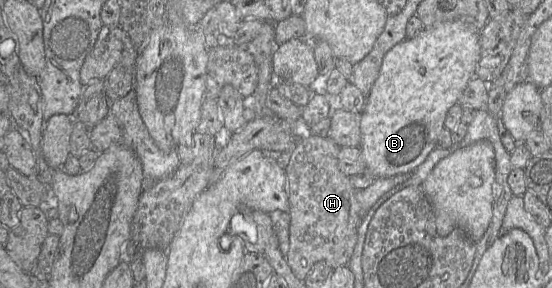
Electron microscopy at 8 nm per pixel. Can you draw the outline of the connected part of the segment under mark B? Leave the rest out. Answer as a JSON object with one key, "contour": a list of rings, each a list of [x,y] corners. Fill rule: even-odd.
{"contour":[[[446,21],[434,24],[432,27],[424,28],[414,38],[405,39],[391,48],[383,58],[379,76],[375,80],[369,95],[366,98],[365,106],[361,112],[360,133],[361,142],[360,149],[363,154],[366,169],[376,178],[390,177],[397,174],[407,174],[421,165],[428,154],[438,146],[437,139],[444,128],[444,121],[447,111],[451,106],[458,102],[459,97],[463,93],[470,78],[475,75],[476,65],[480,58],[479,45],[480,31],[473,26],[462,21]]]}

